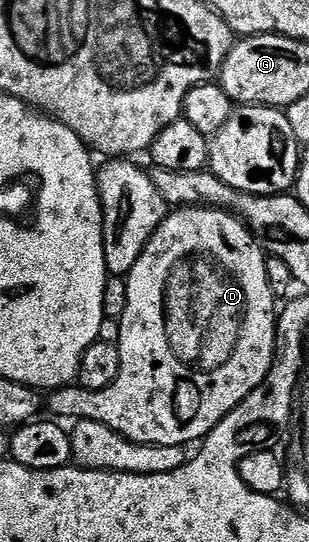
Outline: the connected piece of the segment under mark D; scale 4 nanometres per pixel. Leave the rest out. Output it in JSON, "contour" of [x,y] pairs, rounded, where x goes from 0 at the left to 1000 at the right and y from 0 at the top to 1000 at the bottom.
{"contour":[[[586,380],[570,387],[550,389],[531,410],[511,417],[508,428],[476,446],[476,454],[463,461],[463,469],[437,483],[437,491],[417,500],[417,507],[405,517],[408,524],[408,576],[392,583],[392,622],[379,631],[379,644],[385,646],[385,661],[392,662],[392,673],[385,675],[385,690],[372,697],[372,705],[359,712],[346,712],[333,720],[282,720],[259,712],[227,712],[194,718],[181,725],[184,731],[184,753],[210,768],[227,768],[227,777],[246,779],[252,775],[291,775],[294,779],[320,779],[333,786],[346,786],[359,793],[372,793],[388,804],[408,804],[414,812],[430,812],[440,819],[498,819],[502,823],[615,823],[612,819],[634,821],[641,815],[660,814],[676,797],[696,784],[706,782],[735,764],[748,764],[748,756],[761,756],[761,749],[773,749],[773,742],[786,742],[786,734],[799,734],[799,727],[812,727],[838,710],[871,696],[871,685],[883,679],[883,666],[896,662],[896,587],[903,581],[903,555],[893,546],[883,544],[877,528],[864,520],[864,491],[858,482],[864,478],[864,467],[841,450],[832,448],[832,441],[819,437],[819,426],[806,423],[803,413],[780,404],[777,399],[757,395],[751,389],[731,387],[715,380]]]}

